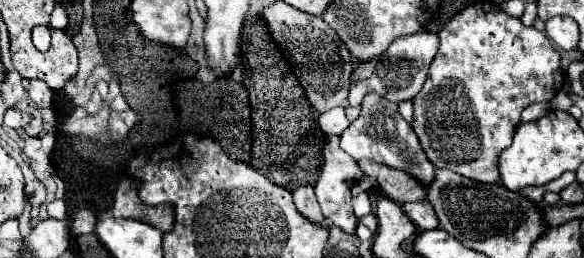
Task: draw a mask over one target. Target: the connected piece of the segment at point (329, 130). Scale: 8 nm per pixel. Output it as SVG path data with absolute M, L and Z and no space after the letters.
M337 106L332 108L330 112L322 114L322 116L318 118L320 128L322 128L326 134L342 134L350 124L344 112L345 109L343 107Z

